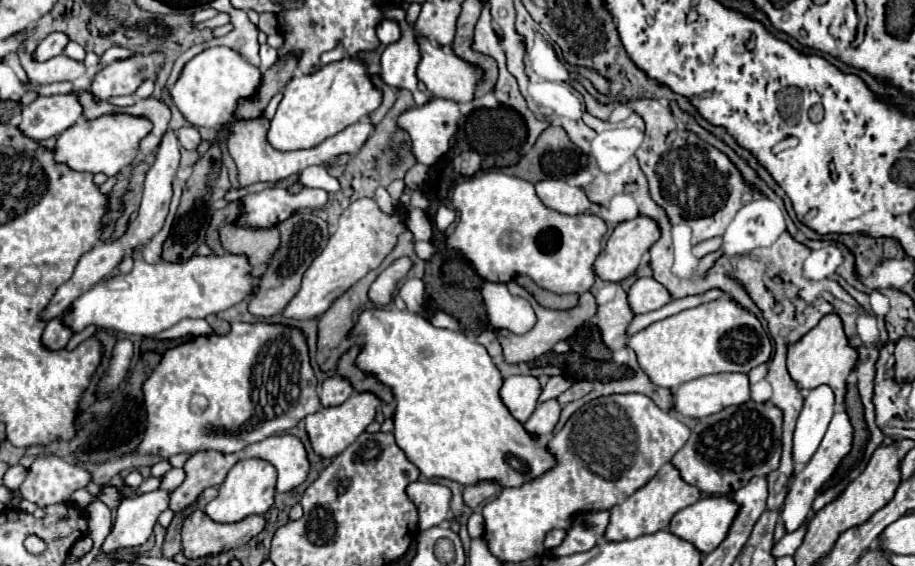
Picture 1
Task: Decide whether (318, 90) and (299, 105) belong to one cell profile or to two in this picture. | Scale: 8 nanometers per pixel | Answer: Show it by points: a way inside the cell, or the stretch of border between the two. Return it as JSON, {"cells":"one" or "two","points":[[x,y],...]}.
{"cells":"one","points":[[310,100]]}

